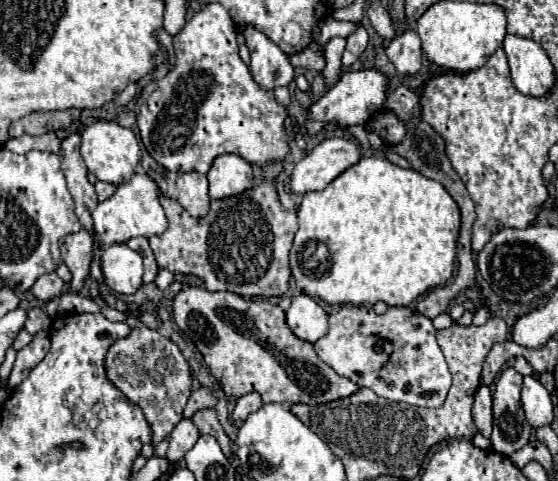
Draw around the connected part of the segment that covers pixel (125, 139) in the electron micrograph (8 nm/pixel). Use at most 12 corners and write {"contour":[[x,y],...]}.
{"contour":[[118,122],[82,132],[88,170],[114,186],[132,178],[140,146]]}

